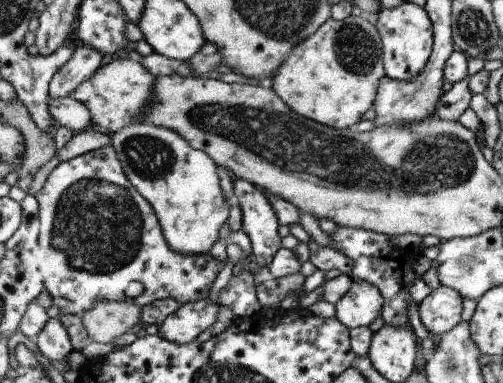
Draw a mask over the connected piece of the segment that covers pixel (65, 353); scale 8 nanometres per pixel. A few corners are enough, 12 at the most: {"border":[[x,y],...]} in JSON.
{"border":[[60,316],[51,318],[31,345],[64,362],[75,349]]}

